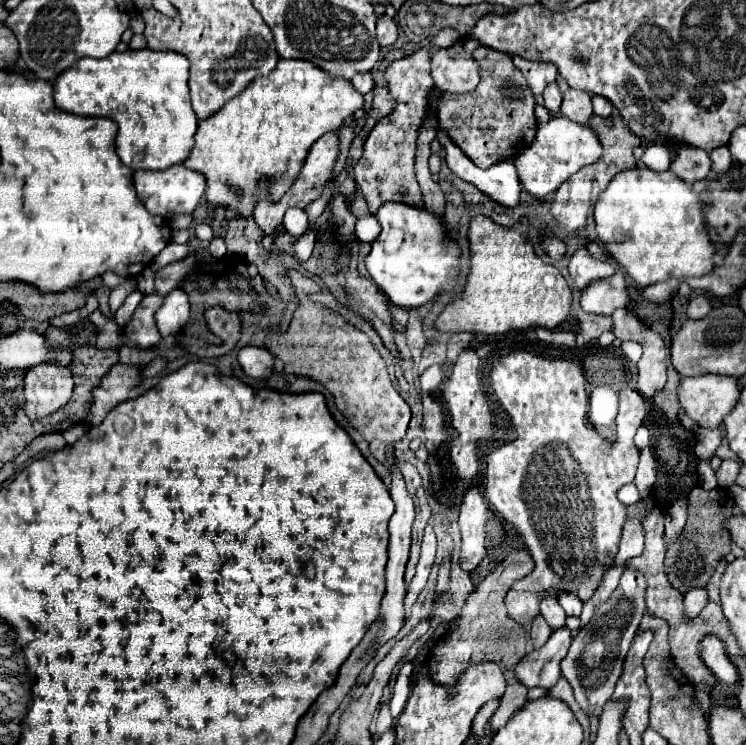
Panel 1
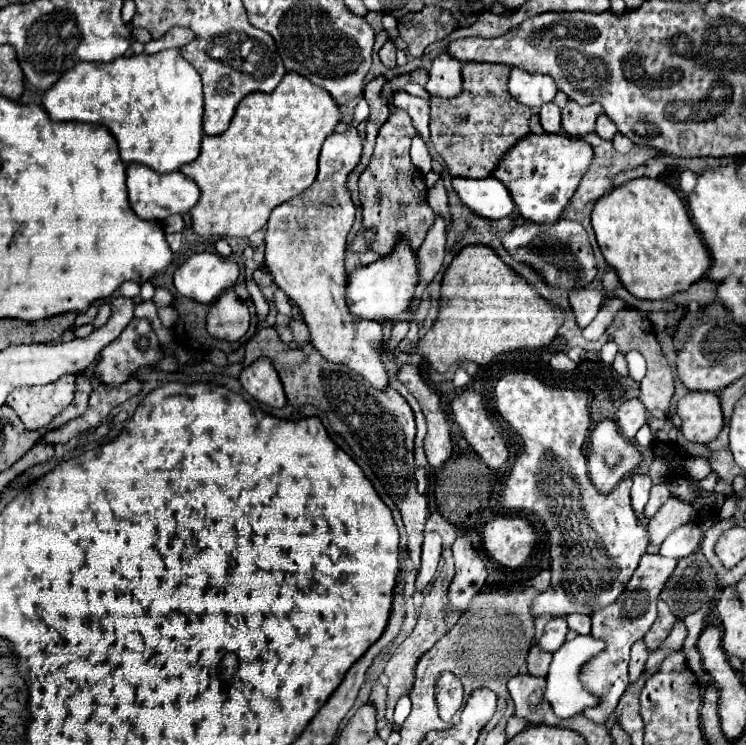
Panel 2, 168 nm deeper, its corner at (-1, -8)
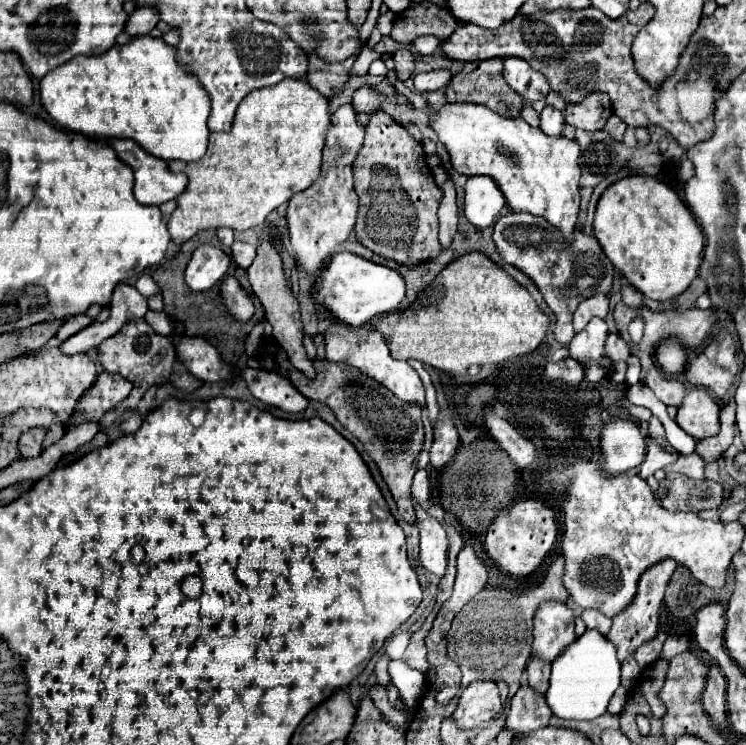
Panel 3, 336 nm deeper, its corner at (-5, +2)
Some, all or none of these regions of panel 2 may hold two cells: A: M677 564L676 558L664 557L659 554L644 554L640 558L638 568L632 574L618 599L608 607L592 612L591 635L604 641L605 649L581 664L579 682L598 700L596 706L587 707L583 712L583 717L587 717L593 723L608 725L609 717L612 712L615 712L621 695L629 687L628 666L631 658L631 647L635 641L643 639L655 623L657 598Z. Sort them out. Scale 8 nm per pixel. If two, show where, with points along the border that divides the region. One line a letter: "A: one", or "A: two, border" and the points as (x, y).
A: one

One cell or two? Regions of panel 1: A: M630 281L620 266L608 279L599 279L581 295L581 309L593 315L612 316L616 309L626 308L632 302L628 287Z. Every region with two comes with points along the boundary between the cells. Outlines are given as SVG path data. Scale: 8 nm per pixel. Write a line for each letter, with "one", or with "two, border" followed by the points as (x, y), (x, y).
A: one

